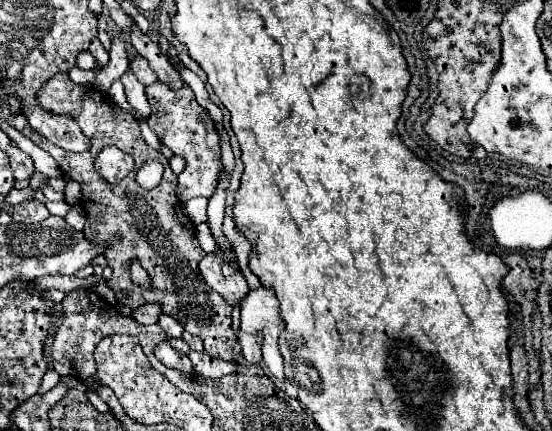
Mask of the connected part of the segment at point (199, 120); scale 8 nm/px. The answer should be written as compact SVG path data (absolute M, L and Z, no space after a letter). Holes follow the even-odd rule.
M153 83L147 87L147 101L151 103L149 127L175 155L187 161L185 171L179 175L177 197L181 201L189 201L193 197L213 197L217 187L217 171L221 169L221 147L209 113L199 107L187 85L183 91L171 91L165 83ZM185 135L189 135L189 145L185 145Z

